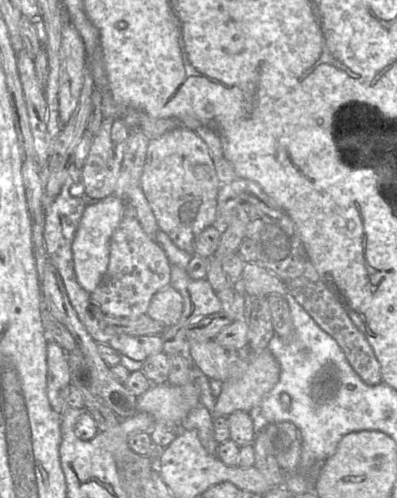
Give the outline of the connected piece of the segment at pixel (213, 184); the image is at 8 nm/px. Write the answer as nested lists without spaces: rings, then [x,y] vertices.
[[[178,126],[150,140],[140,186],[163,231],[179,249],[194,254],[198,235],[217,218],[220,181],[207,143],[189,128]]]

